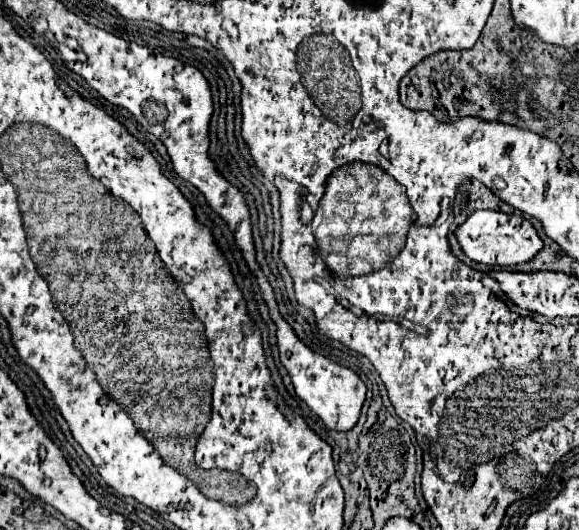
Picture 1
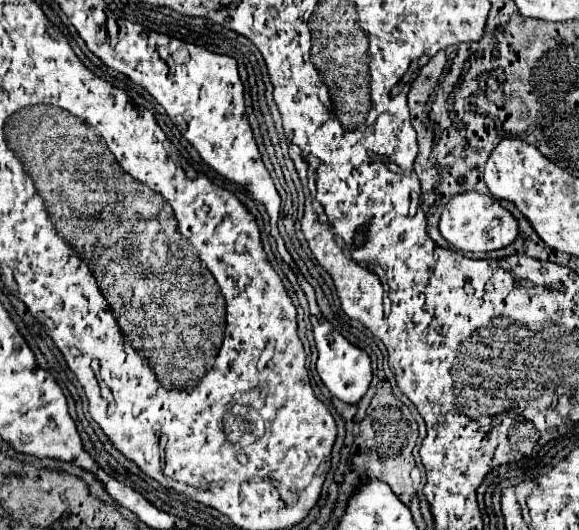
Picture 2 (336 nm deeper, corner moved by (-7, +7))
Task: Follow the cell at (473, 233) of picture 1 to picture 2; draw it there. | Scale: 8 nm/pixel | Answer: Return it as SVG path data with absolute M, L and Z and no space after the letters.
M464 192L452 196L450 202L444 206L440 216L440 234L458 250L464 252L490 252L512 244L518 236L518 222L516 218L500 206L494 196L478 194L478 192Z

